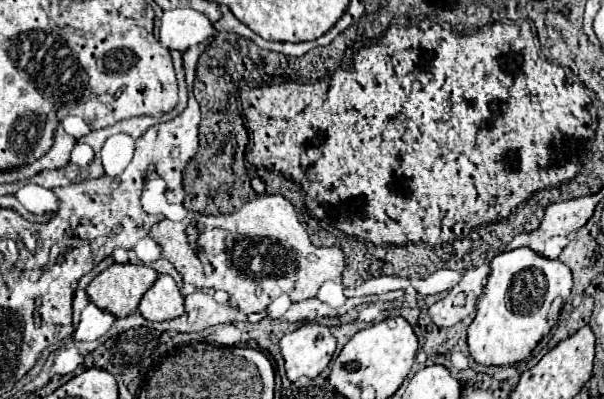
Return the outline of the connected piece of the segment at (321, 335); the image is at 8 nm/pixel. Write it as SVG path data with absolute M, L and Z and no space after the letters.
M309 322L285 334L279 346L289 382L297 382L301 376L313 380L331 362L335 352L335 338L327 326Z

